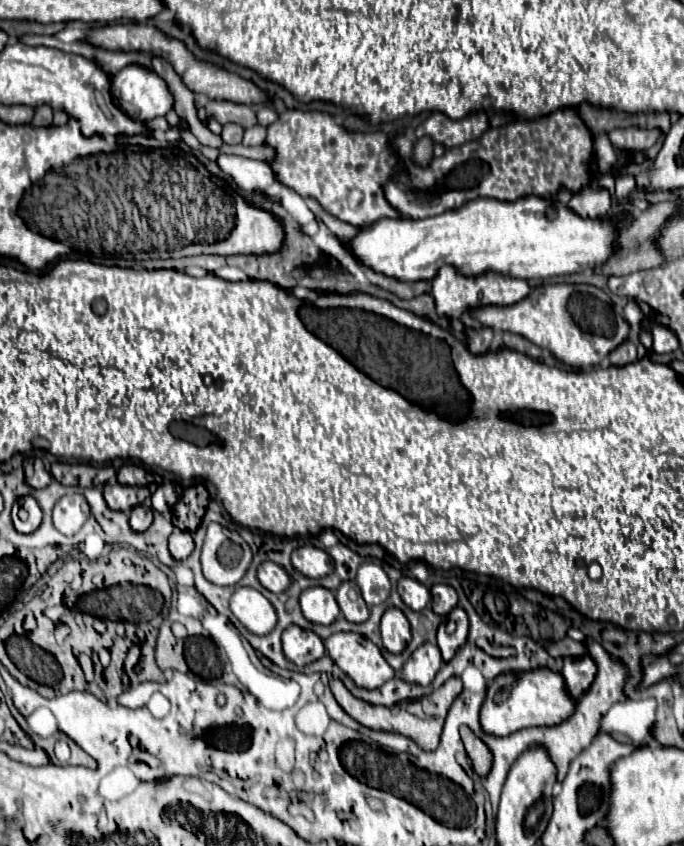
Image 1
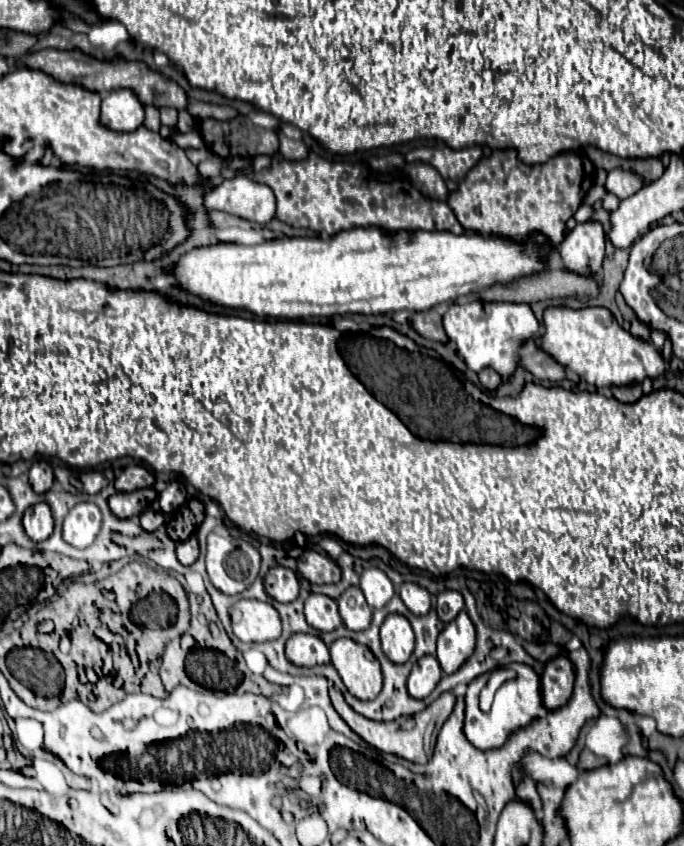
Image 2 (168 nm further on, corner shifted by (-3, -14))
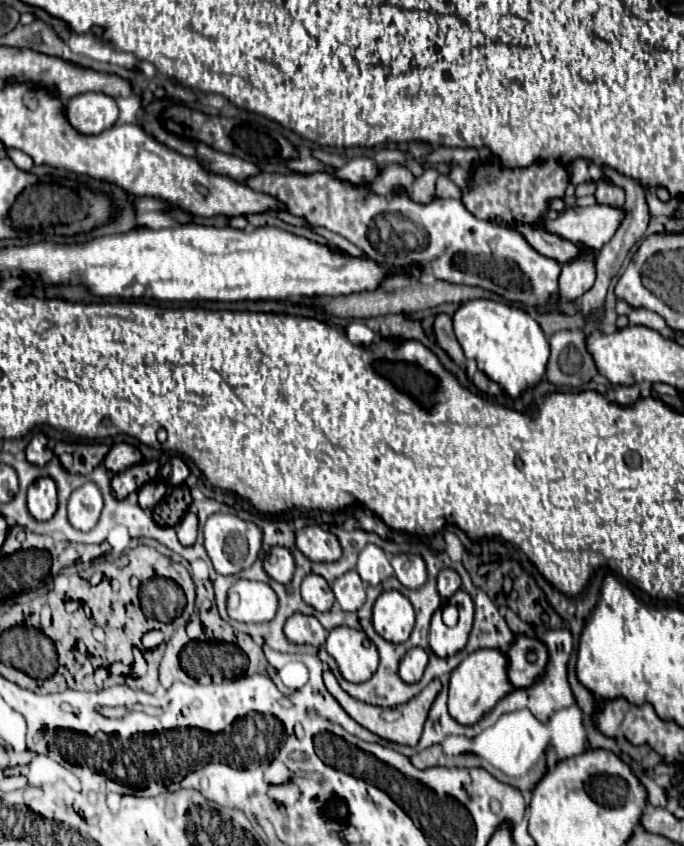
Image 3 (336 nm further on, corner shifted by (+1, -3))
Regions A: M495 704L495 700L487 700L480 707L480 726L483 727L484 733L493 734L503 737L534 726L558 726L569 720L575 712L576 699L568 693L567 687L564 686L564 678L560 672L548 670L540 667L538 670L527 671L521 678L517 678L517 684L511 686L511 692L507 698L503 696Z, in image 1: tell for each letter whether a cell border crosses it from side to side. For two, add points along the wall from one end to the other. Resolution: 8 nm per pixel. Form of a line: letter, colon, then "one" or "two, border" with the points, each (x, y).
A: one

